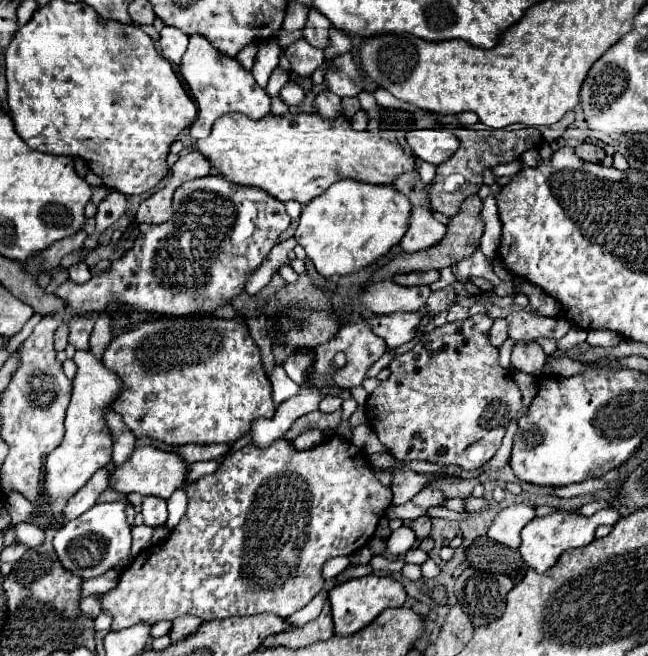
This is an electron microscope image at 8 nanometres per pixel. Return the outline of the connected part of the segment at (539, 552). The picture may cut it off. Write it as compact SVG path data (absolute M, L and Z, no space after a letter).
M602 509L594 513L592 517L584 517L576 511L556 511L546 517L536 517L522 531L520 553L524 561L528 563L528 567L532 567L538 573L544 573L556 563L556 557L560 557L562 551L572 547L586 547L594 539L594 531L598 525L614 525L618 519L620 519L620 513L616 509Z

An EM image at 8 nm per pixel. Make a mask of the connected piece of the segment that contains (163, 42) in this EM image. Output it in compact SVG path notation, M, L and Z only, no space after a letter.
M164 25L164 29L160 31L160 47L162 47L162 55L170 61L170 63L180 63L182 55L186 53L188 47L188 35L182 33L176 27L168 27Z

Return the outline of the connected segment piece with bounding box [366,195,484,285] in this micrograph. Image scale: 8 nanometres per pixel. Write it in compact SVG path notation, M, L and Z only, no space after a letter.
M470 195L462 201L460 205L460 211L450 217L450 223L448 223L448 229L446 229L446 235L444 235L444 241L432 245L430 249L424 249L420 253L402 253L398 257L394 257L388 265L380 267L374 277L366 283L366 285L372 285L372 283L378 283L378 281L386 281L386 279L392 279L394 275L398 273L410 273L410 271L428 271L428 269L444 269L444 267L452 267L456 265L460 259L464 257L470 257L474 253L474 249L480 245L480 237L482 237L482 231L484 231L484 223L480 221L480 209L482 209L482 199L478 195Z

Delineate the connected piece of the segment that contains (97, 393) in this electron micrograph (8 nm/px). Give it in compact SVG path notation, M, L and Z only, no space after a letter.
M76 351L74 361L78 365L78 373L72 383L72 399L64 419L64 437L44 461L42 509L50 517L60 515L70 497L74 497L88 483L88 479L112 459L112 441L108 439L108 427L104 427L104 407L116 399L122 383L90 351Z

